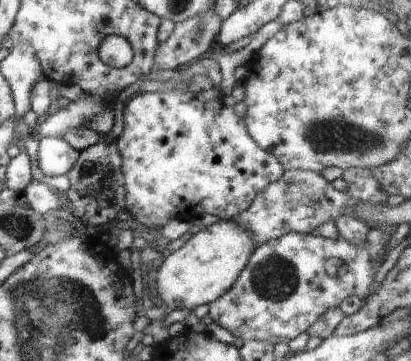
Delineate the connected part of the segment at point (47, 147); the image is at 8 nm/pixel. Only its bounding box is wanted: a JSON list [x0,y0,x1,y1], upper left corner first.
[35,137,80,177]

